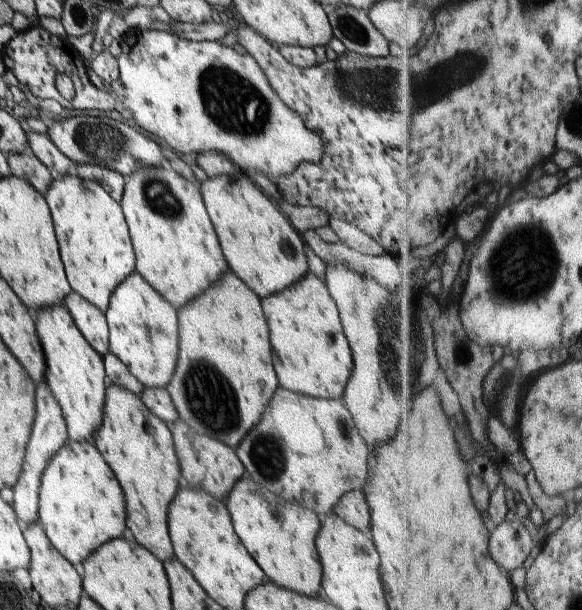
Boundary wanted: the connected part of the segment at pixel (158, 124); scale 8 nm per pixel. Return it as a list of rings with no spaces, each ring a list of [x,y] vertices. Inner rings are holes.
[[[133,28],[126,33],[126,36],[122,40],[119,40],[119,44],[122,47],[122,52],[117,57],[119,78],[110,84],[112,90],[105,91],[108,94],[112,94],[114,100],[117,102],[117,108],[128,108],[140,128],[144,128],[146,132],[150,132],[150,134],[154,134],[154,136],[165,140],[168,146],[175,152],[192,154],[196,152],[216,151],[229,158],[241,174],[258,172],[269,178],[273,183],[278,180],[278,176],[286,176],[286,174],[294,172],[294,169],[298,168],[298,165],[302,161],[318,164],[318,161],[322,160],[322,156],[324,156],[324,142],[322,142],[322,138],[318,138],[316,132],[306,130],[306,126],[302,122],[302,116],[298,116],[282,100],[278,100],[278,96],[270,88],[270,82],[266,78],[266,74],[262,72],[262,68],[258,66],[258,62],[254,60],[254,57],[250,56],[248,52],[245,52],[238,45],[236,47],[227,46],[219,41],[186,40],[185,38],[176,36],[170,30],[164,30],[162,28],[154,30],[138,30],[137,28]]]

